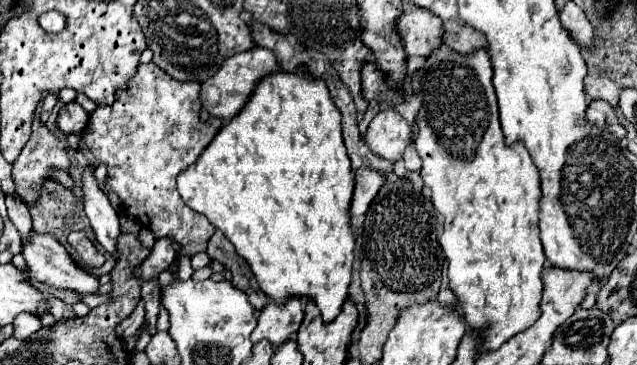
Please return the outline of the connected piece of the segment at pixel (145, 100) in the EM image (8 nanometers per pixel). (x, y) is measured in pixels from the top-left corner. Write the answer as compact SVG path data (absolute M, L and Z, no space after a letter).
M154 62L140 64L136 76L130 82L128 94L120 94L120 98L112 106L98 106L90 114L90 124L86 128L84 142L92 150L94 158L108 164L110 182L106 184L106 192L116 192L120 202L128 214L132 214L144 228L152 230L154 238L170 236L176 244L180 244L178 254L192 258L198 252L206 252L206 244L214 234L214 226L202 216L184 206L182 198L178 198L176 178L178 174L194 164L200 158L204 148L212 142L212 138L222 128L222 120L210 118L208 122L200 120L200 84L198 82L176 82L164 70L160 70Z

